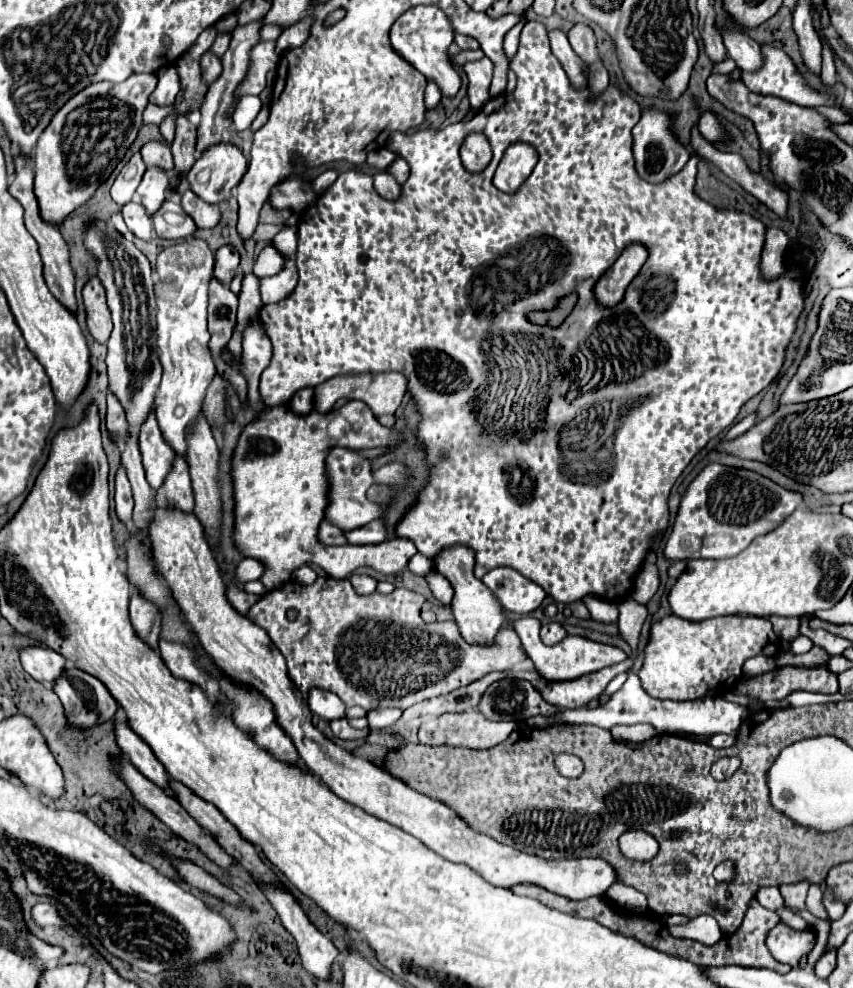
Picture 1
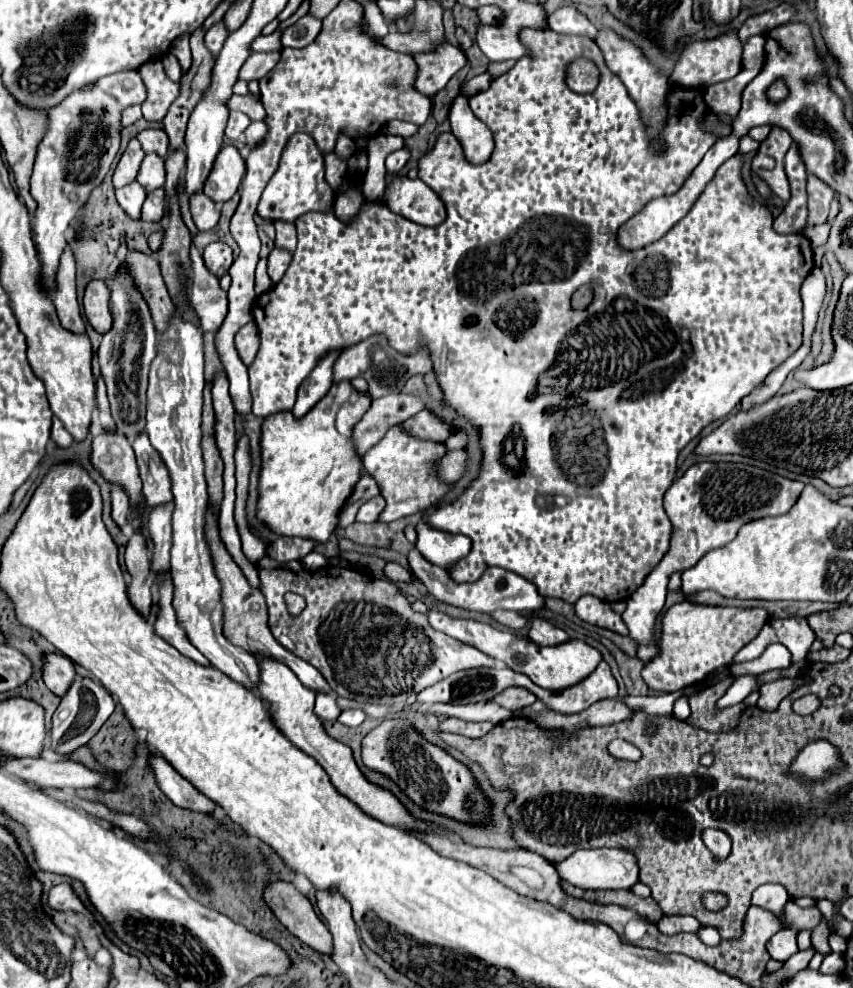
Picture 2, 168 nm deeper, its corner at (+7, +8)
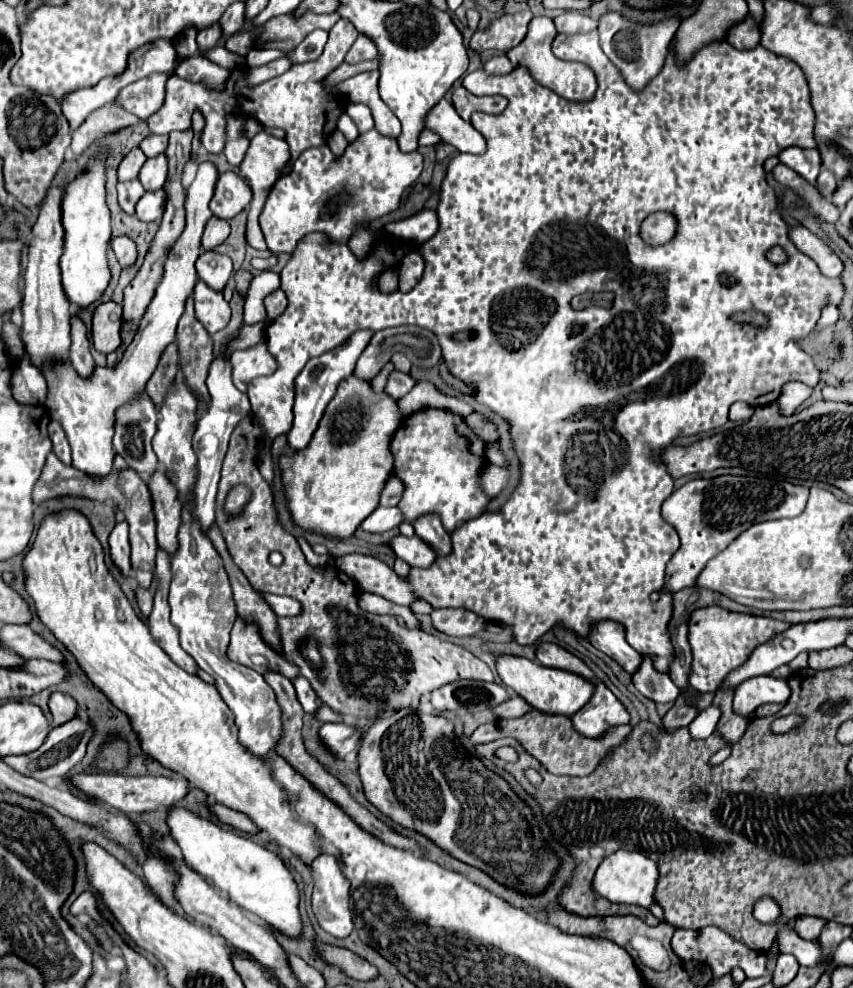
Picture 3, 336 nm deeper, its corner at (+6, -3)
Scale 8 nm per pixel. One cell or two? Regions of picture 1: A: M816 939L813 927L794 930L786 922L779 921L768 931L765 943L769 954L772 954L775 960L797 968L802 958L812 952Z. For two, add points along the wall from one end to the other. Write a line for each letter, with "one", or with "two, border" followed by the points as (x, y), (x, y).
A: one

